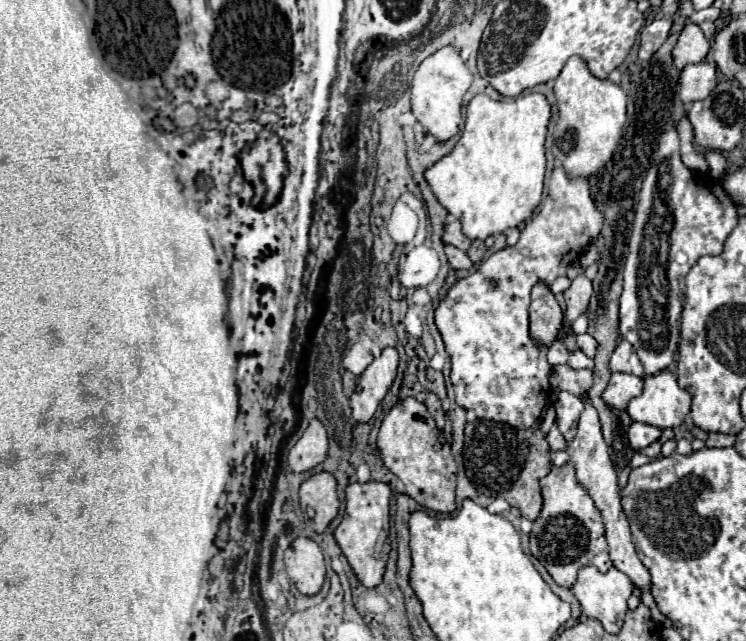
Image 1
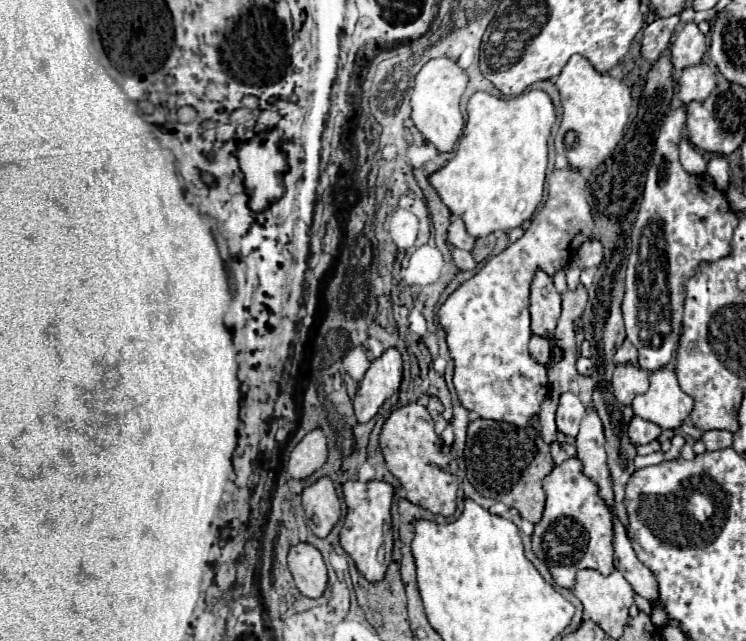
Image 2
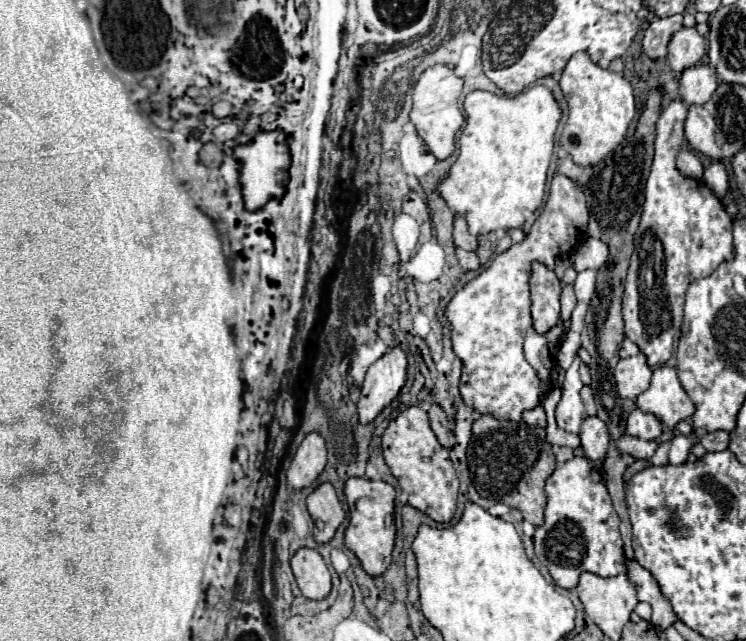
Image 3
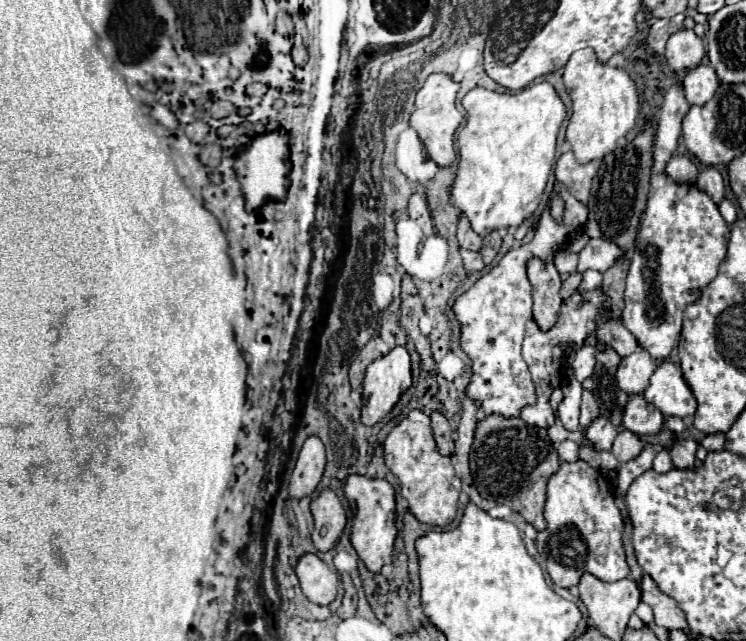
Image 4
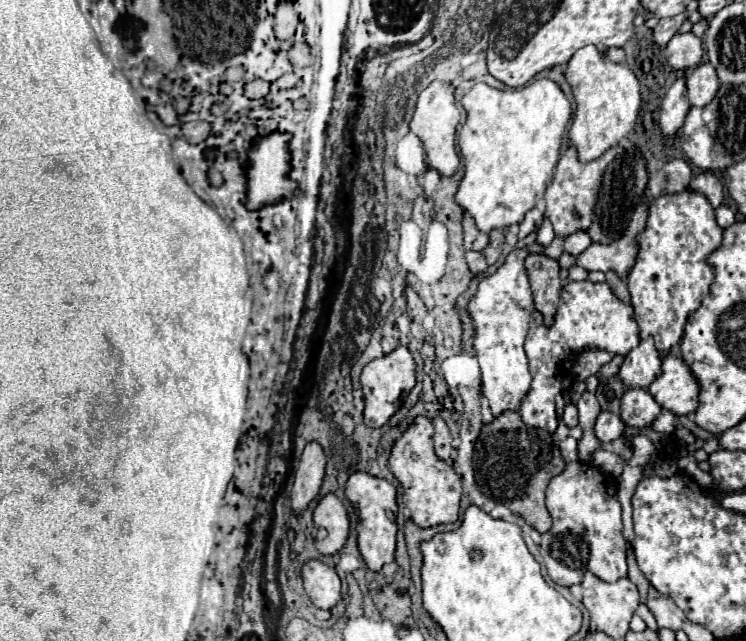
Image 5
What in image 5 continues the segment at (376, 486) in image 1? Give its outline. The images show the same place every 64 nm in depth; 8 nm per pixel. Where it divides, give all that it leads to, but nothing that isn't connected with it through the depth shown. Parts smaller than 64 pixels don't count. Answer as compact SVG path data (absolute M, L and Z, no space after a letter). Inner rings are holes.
M354 472L346 482L346 498L358 510L358 550L370 570L378 572L384 564L394 562L396 548L396 488L382 478L366 472Z

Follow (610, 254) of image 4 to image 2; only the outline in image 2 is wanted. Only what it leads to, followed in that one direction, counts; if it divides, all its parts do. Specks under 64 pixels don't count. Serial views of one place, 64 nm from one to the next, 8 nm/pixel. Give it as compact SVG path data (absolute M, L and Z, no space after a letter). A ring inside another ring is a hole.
M588 240L582 244L582 248L576 252L576 258L574 262L578 260L578 266L580 269L596 268L600 262L602 262L602 256L604 256L604 250L602 250L602 244L598 240Z

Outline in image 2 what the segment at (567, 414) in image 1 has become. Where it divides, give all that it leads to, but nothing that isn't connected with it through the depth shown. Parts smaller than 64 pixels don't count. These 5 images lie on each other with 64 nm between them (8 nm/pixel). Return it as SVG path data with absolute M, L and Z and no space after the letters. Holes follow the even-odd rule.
M564 392L560 396L560 404L558 404L558 412L556 412L558 430L566 436L576 436L578 424L580 424L584 414L586 414L586 408L578 400L578 396L574 396L572 392Z

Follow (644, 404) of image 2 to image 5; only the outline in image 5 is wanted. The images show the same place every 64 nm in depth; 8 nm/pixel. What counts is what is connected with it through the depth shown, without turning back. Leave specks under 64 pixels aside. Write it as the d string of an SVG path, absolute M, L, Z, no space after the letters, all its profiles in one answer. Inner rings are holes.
M666 354L662 360L660 376L648 386L650 396L676 416L692 414L698 408L700 386L690 368L676 356Z

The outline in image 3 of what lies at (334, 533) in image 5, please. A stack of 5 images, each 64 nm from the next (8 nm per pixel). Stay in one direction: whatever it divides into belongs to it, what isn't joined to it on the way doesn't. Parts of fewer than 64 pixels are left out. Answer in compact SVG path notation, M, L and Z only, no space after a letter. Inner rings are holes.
M330 482L320 484L308 498L306 498L308 512L314 520L314 538L316 542L328 542L338 526L342 524L346 512L340 506L340 500L334 492L334 486Z

